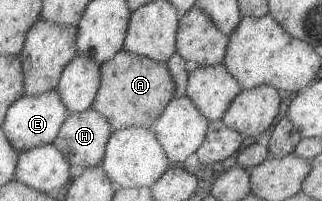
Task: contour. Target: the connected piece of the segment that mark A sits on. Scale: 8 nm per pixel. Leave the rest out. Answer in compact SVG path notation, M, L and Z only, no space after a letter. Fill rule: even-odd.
M126 50L101 65L102 84L93 109L102 113L116 130L139 126L153 128L176 98L175 78L166 62L152 61Z

